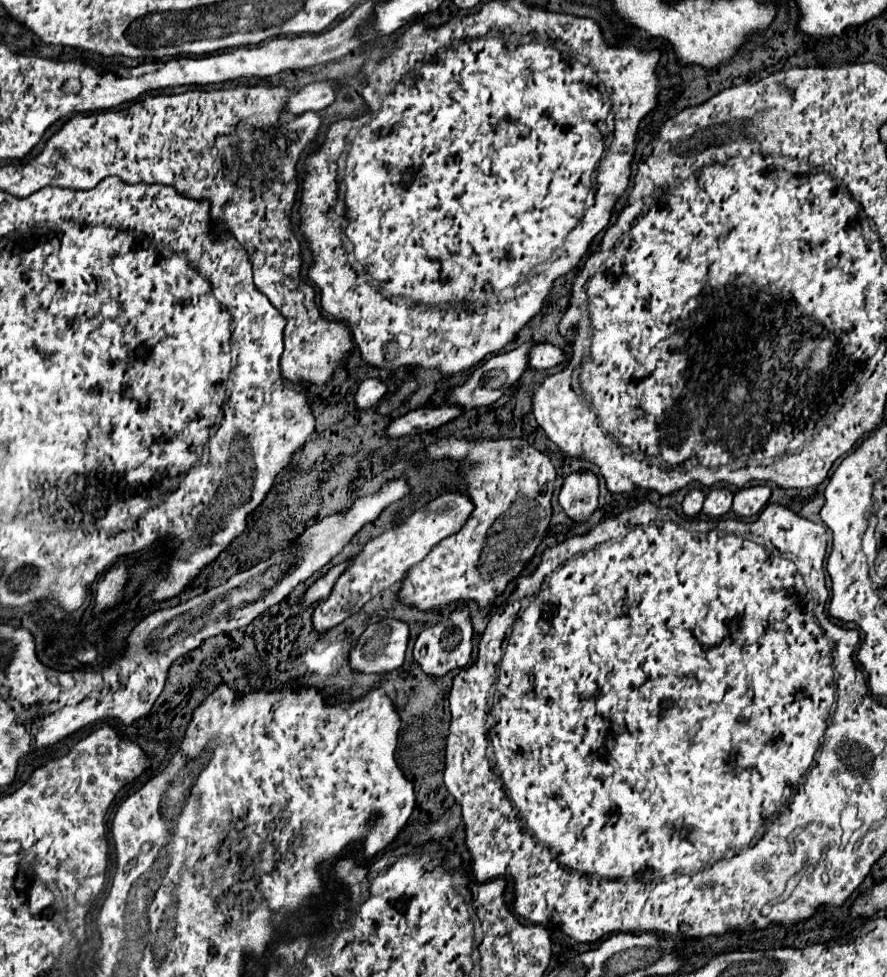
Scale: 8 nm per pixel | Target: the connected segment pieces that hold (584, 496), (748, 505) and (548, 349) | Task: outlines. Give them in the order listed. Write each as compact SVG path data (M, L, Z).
M590 471L566 477L560 491L560 507L574 523L586 523L598 509L598 479Z
M748 487L744 491L734 493L734 505L732 511L736 513L738 519L750 519L762 511L762 507L770 499L770 489L768 487Z
M538 343L528 351L528 367L530 369L552 369L562 363L566 357L564 349L552 347L550 343Z

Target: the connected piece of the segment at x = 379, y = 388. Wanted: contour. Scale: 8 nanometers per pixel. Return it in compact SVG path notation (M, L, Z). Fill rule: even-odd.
M366 379L356 391L356 403L360 409L368 409L376 405L386 395L386 391L388 387L382 379Z

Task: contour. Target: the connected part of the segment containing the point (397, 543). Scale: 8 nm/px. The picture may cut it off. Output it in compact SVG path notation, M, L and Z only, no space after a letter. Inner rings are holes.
M452 493L452 495L444 495L442 499L434 499L426 511L412 515L412 519L402 523L402 527L390 529L390 531L374 537L364 547L364 551L348 565L348 569L336 579L336 585L334 585L330 597L320 601L314 607L312 629L318 635L324 635L326 631L334 629L344 619L348 619L348 615L358 613L370 599L374 599L376 595L380 595L382 591L386 591L394 583L398 583L402 579L402 575L412 565L420 563L420 559L424 559L428 555L428 551L440 539L456 533L464 525L464 519L468 519L470 513L472 513L472 503L464 495Z

